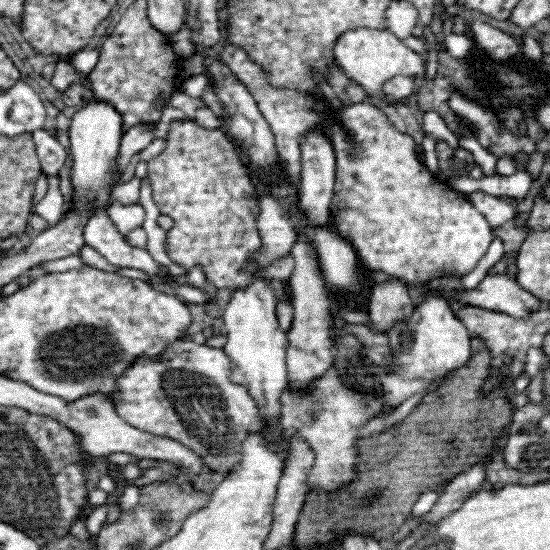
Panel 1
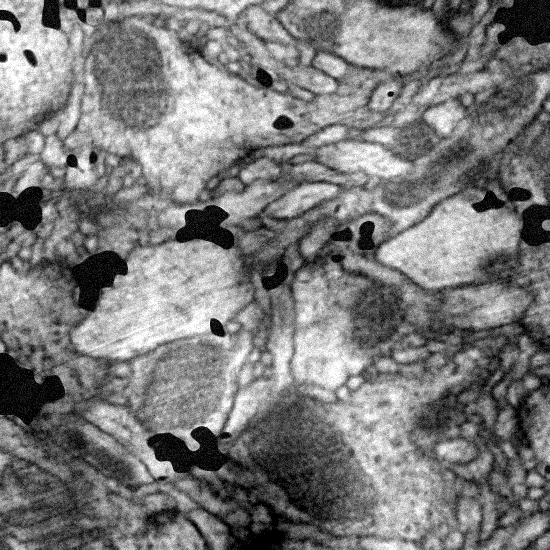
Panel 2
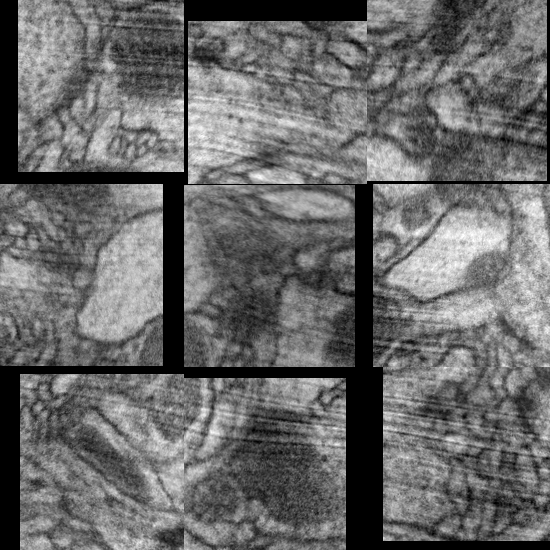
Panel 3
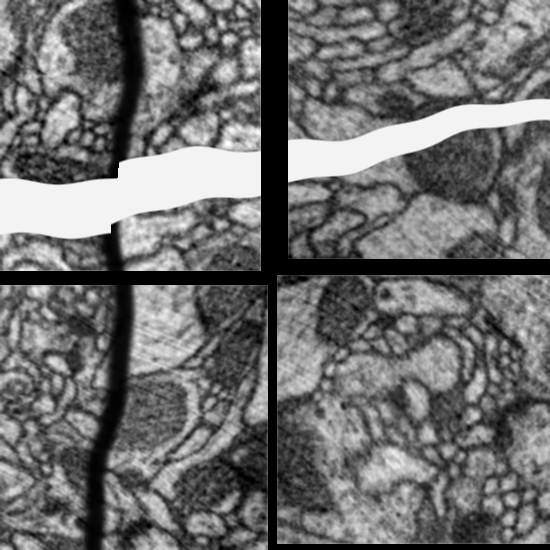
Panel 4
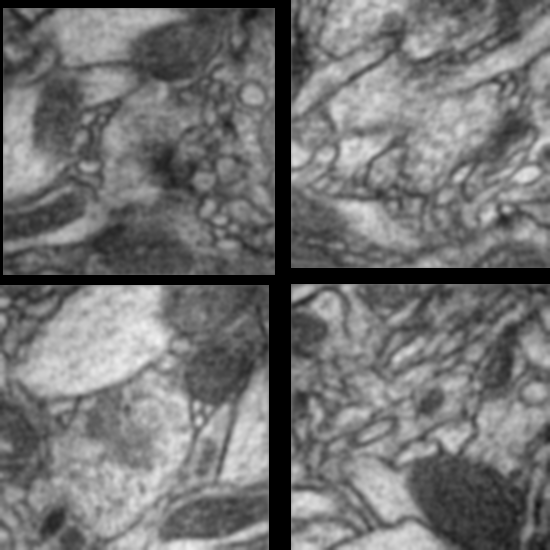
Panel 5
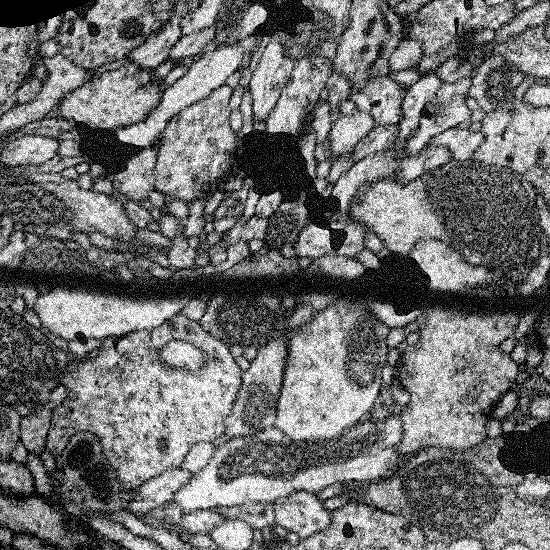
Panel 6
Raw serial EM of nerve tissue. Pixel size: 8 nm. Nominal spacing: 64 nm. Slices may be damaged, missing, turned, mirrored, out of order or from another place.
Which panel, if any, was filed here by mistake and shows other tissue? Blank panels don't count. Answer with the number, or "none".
1

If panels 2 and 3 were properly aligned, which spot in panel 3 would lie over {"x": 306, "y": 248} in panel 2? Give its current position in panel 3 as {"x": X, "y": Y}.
{"x": 303, "y": 258}

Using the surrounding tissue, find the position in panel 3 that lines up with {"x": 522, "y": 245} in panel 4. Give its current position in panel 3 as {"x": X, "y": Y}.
{"x": 530, "y": 261}

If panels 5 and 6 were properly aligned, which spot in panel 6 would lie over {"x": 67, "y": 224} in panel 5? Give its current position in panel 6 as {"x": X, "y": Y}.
{"x": 375, "y": 456}

